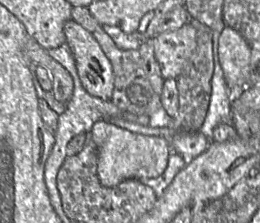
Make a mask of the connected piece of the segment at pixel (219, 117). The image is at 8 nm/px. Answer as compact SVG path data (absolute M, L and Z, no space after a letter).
M214 59L214 73L211 80L212 92L207 116L199 132L212 140L213 131L222 123L230 123L234 94L228 87L219 59Z

